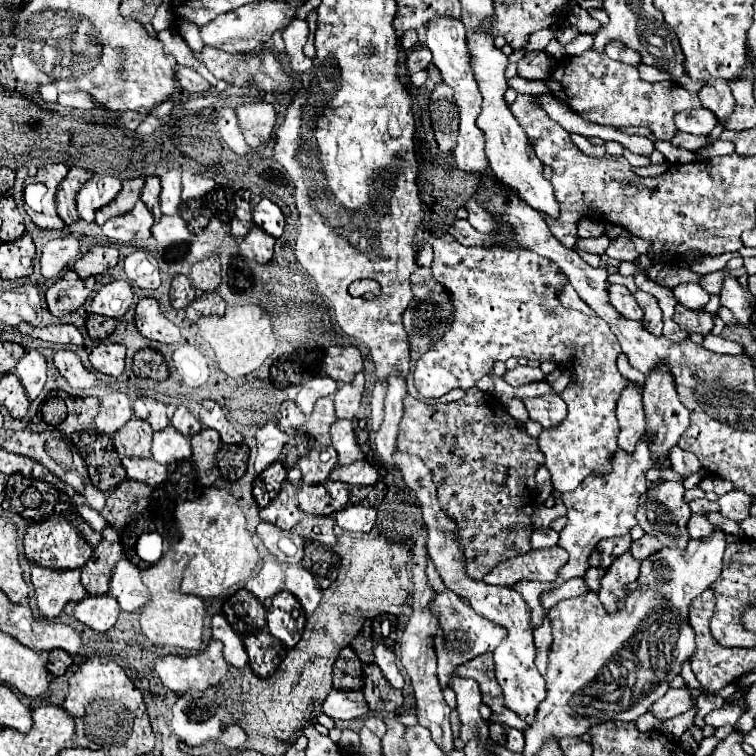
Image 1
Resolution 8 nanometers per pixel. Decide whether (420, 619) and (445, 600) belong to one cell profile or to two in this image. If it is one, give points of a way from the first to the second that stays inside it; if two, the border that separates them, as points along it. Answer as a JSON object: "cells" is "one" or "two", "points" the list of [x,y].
{"cells":"two","points":[[435,597],[431,600],[429,606],[431,616],[436,619],[435,636],[432,637],[432,645],[434,646],[435,656]]}

